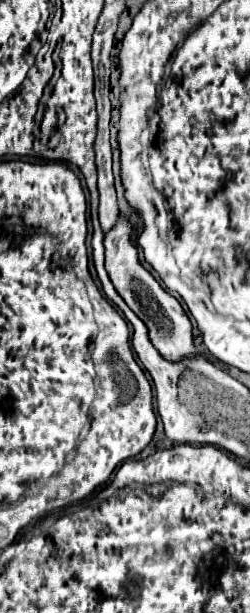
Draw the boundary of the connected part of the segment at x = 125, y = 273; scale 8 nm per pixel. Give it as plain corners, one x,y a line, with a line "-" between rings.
119,219
117,225
105,235
105,269
117,289
117,293
127,301
127,305
143,319
149,329
151,343
155,349
165,355
167,361
181,361
183,357
195,357
197,349
193,345
193,325
185,315
181,303
167,293
159,281
139,263
137,247
131,241
137,231
137,225
127,219

